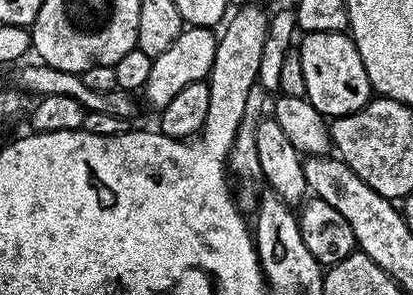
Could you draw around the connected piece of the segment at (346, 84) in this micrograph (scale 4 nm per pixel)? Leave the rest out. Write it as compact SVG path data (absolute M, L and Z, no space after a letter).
M309 31L298 40L297 50L301 57L301 69L305 72L305 97L325 117L357 113L357 109L371 102L373 92L369 73L365 73L361 53L357 53L357 45L350 34L341 31Z

